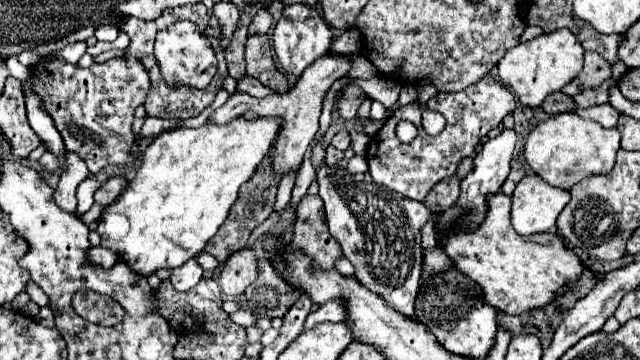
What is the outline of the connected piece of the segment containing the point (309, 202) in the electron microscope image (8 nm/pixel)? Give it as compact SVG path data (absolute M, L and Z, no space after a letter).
M306 195L296 211L294 235L288 243L290 251L302 251L312 257L312 267L320 271L332 271L336 261L344 257L342 247L328 233L324 219L324 203L318 195Z

